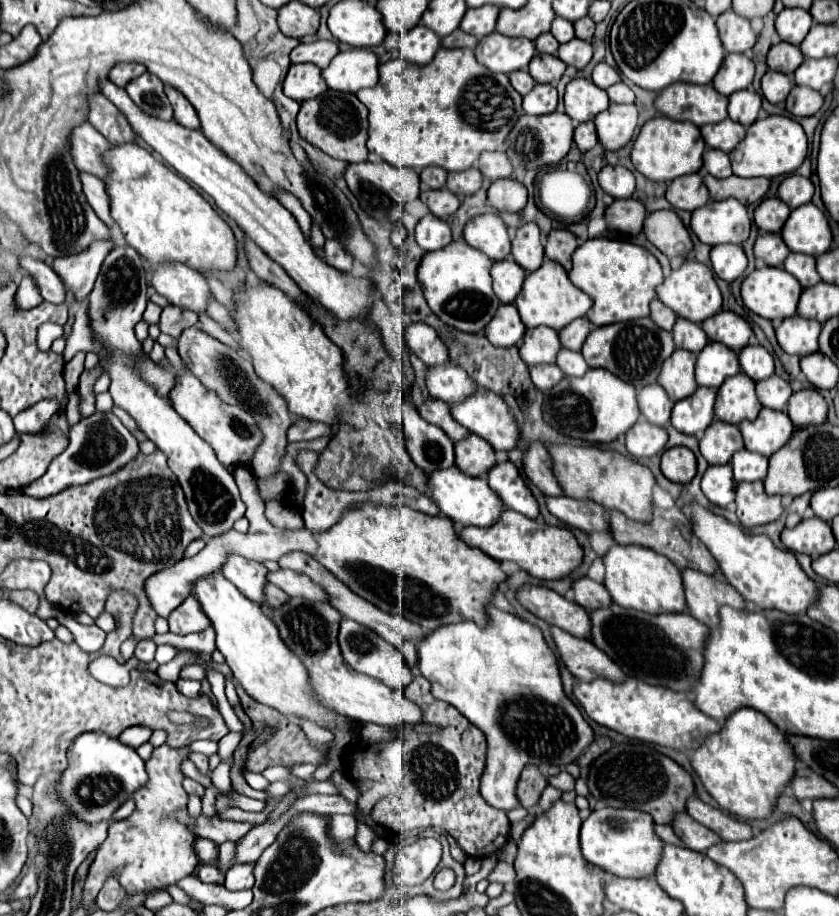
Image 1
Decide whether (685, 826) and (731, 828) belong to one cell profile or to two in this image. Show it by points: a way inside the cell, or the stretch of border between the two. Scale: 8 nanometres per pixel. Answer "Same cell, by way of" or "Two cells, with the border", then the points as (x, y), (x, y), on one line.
Two cells, with the border (687, 813), (696, 822), (703, 824), (712, 832), (718, 834), (718, 836), (721, 836), (723, 841)

